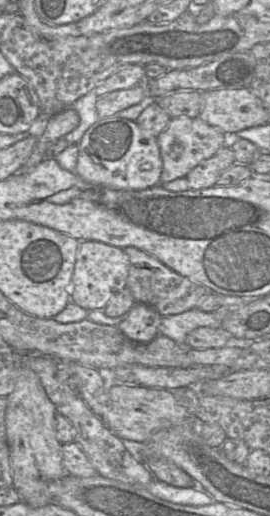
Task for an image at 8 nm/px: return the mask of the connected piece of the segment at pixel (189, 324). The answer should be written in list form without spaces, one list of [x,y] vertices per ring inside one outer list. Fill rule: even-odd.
[[[195,308],[176,315],[161,316],[158,332],[188,349],[185,340],[191,331],[200,327],[221,328],[221,322],[213,312]]]

